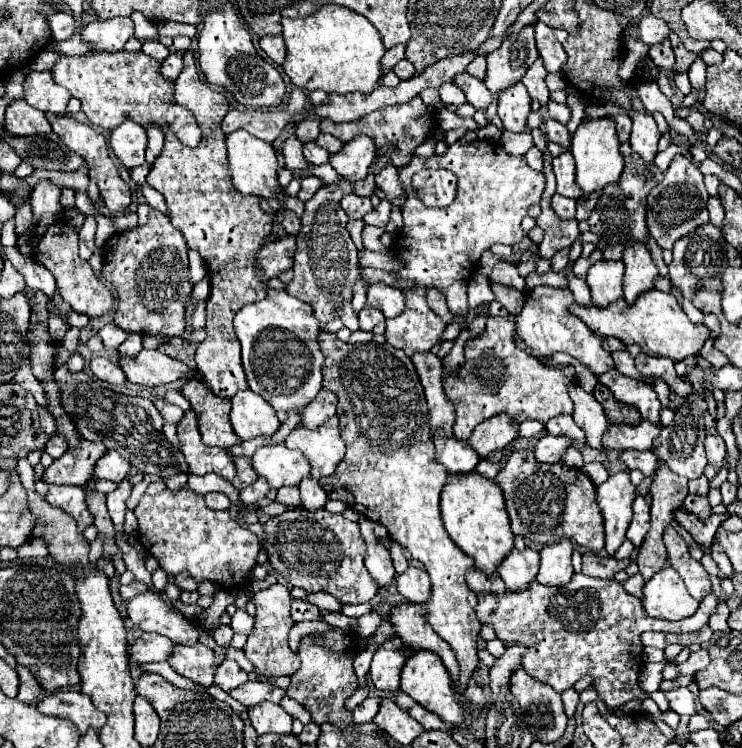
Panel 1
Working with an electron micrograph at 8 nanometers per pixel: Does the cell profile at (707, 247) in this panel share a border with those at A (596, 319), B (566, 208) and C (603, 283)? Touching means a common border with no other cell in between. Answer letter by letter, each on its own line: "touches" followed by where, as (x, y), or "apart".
A: touches (687, 315)
B: apart
C: apart

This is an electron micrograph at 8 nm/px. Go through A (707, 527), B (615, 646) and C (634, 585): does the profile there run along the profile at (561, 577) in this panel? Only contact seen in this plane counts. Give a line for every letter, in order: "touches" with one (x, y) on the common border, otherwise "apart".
A: apart
B: touches (554, 586)
C: apart

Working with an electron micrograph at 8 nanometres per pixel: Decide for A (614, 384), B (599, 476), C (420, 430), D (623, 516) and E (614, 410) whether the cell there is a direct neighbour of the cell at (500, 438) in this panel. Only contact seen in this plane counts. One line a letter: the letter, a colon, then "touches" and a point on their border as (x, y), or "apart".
A: apart
B: apart
C: apart
D: apart
E: apart

